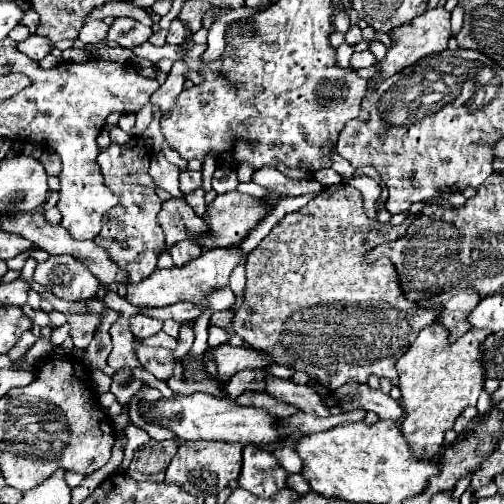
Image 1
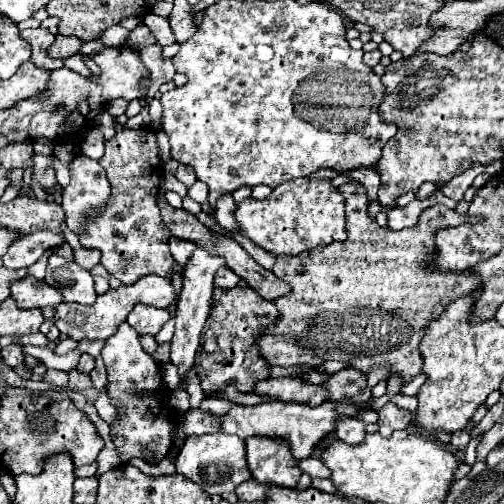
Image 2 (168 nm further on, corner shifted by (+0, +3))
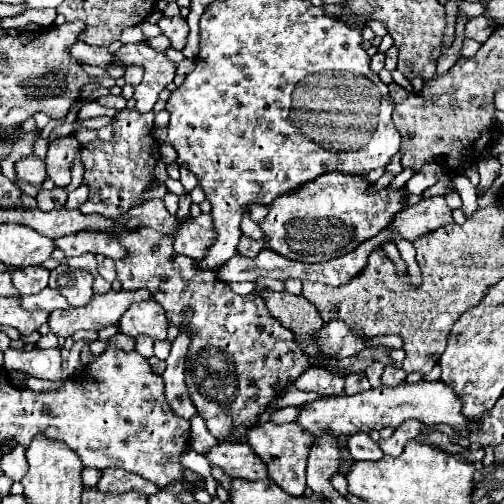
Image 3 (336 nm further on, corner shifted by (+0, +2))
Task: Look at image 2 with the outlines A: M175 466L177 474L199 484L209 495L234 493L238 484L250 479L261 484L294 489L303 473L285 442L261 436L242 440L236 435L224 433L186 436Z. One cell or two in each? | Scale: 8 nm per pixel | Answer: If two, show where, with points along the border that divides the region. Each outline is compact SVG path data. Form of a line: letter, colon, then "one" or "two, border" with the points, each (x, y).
A: two, border (245, 440), (245, 462), (252, 478)

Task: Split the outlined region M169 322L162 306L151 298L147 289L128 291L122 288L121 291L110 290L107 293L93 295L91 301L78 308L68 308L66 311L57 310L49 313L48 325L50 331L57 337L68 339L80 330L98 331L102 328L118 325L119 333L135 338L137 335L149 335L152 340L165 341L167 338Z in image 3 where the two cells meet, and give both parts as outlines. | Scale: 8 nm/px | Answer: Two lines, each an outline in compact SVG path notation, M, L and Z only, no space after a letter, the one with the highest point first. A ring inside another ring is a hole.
M147 289L110 290L102 295L93 295L91 301L82 307L49 313L48 325L50 325L51 333L68 339L82 329L98 331L117 325L130 305L151 299L151 293Z
M153 299L130 305L117 323L119 333L128 337L145 334L158 341L167 339L168 324L164 309Z

